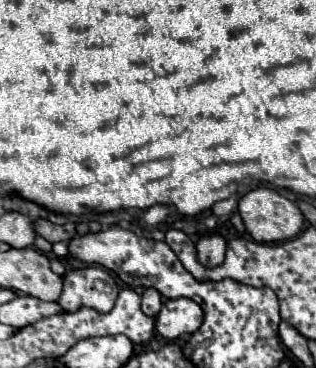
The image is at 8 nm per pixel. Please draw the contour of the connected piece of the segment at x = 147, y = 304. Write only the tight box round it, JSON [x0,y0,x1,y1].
[142,288,162,316]

